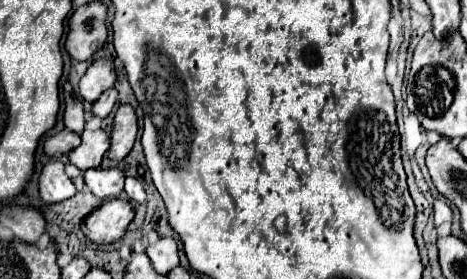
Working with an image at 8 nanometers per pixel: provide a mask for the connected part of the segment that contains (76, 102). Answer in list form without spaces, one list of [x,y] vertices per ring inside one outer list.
[[[65,85],[65,91],[63,91],[63,95],[65,95],[65,127],[69,129],[69,131],[73,131],[73,133],[83,133],[83,129],[85,129],[85,117],[83,117],[83,103],[81,103],[81,99],[77,99],[75,97],[75,93],[73,93],[73,89],[71,89],[71,85]]]

